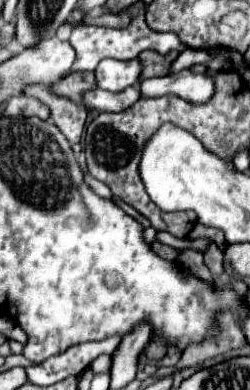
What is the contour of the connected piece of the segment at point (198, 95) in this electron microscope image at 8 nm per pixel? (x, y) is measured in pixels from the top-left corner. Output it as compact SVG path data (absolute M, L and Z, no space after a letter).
M185 68L177 74L143 80L141 94L143 94L143 98L157 98L157 96L173 94L191 104L203 104L215 94L215 80L207 72L195 74Z

